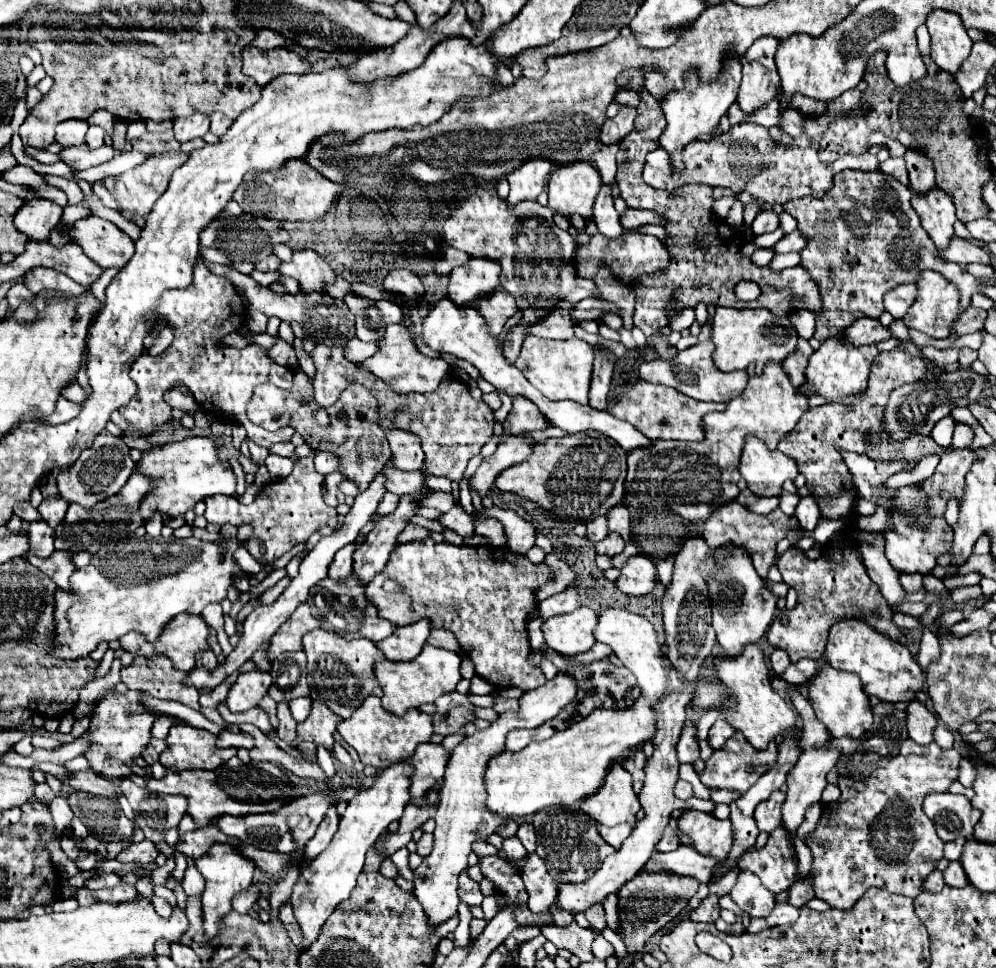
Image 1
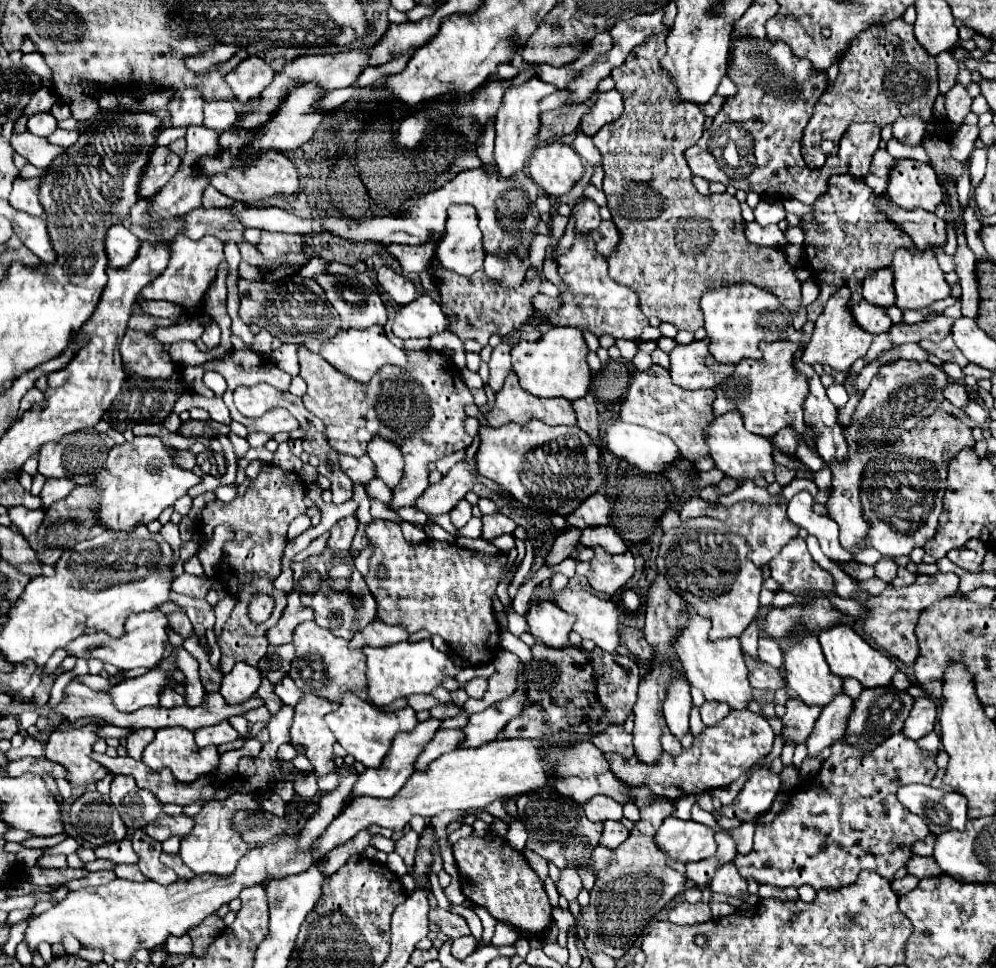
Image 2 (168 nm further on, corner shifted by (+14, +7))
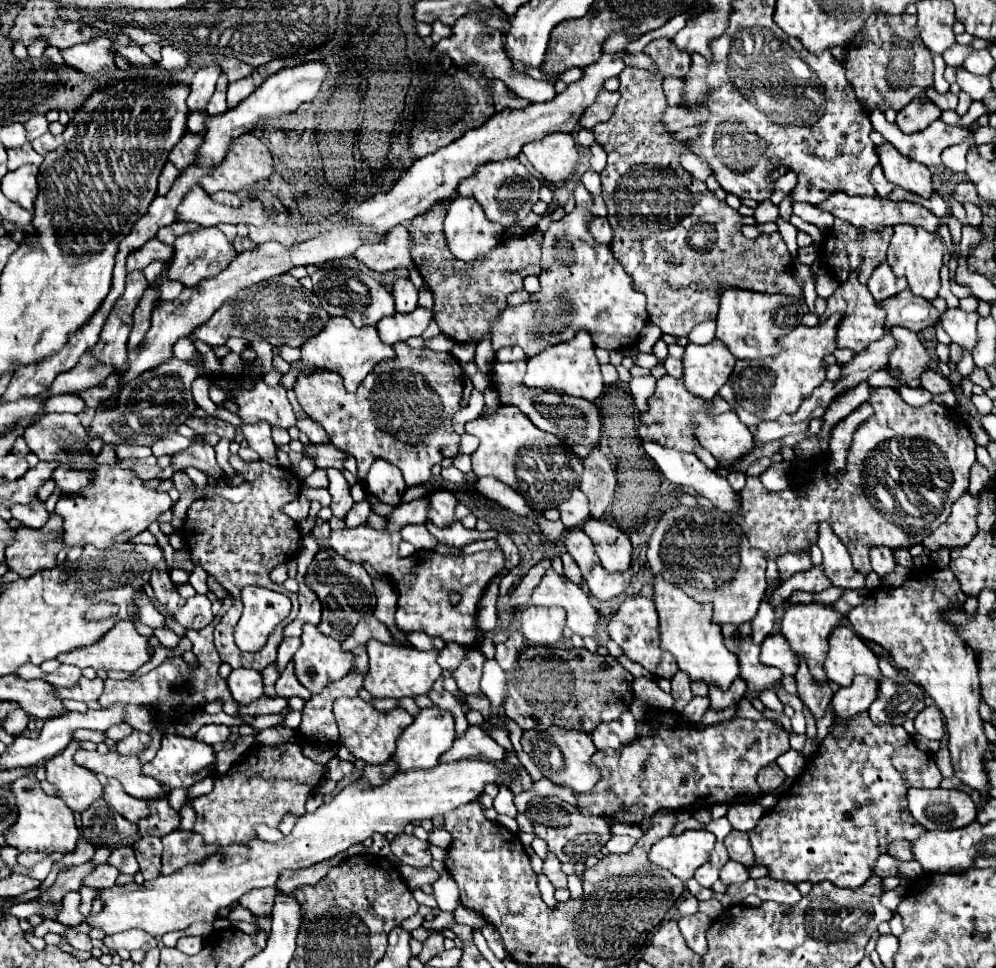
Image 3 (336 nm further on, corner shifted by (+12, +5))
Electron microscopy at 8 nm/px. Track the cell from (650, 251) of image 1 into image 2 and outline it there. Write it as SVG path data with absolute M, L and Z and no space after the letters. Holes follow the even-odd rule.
M602 221L600 227L594 233L590 233L588 237L592 237L592 241L596 243L596 251L604 257L610 257L612 251L620 243L620 231L616 229L614 221Z

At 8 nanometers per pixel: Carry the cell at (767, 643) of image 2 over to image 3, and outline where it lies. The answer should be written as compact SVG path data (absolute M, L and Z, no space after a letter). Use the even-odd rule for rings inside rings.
M772 633L764 639L760 661L770 667L778 667L784 675L796 675L800 663L798 655L788 647L788 641L780 633Z

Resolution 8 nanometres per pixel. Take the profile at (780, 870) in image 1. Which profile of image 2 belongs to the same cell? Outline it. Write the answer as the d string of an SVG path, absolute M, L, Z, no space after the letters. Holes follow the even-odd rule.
M896 733L886 739L870 757L858 757L858 753L850 753L842 741L830 747L830 757L822 763L820 773L800 787L794 789L790 801L782 809L782 813L770 825L758 825L754 835L754 847L746 855L736 855L734 865L742 877L752 877L760 885L774 887L802 887L810 885L816 891L838 891L846 885L852 885L862 869L870 869L880 877L892 881L896 871L908 863L912 857L912 845L924 839L930 829L922 821L922 817L912 815L896 797L896 791L904 783L926 783L934 779L936 767L936 751L926 751L918 747L916 741L908 739L904 733Z

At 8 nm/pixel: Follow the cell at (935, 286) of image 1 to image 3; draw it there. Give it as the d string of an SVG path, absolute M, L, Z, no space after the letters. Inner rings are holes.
M896 225L894 235L890 239L888 263L898 277L908 279L908 285L914 295L932 301L938 297L938 289L940 289L940 269L942 269L944 251L946 245L938 237L938 233L928 233L922 227L912 227L912 225Z

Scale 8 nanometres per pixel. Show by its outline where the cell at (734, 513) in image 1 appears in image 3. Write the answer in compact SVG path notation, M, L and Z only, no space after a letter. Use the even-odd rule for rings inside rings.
M872 387L866 403L872 405L874 413L858 425L848 449L844 473L828 473L828 457L814 457L814 473L806 477L806 485L802 485L800 491L804 495L800 495L796 489L776 493L766 491L758 477L748 477L742 499L742 515L736 517L736 521L740 523L750 545L762 549L768 559L776 559L784 553L810 551L810 545L818 539L818 525L828 523L848 547L854 569L862 575L868 575L872 571L868 563L868 551L872 547L886 545L890 549L900 549L922 543L926 535L944 523L950 505L968 493L970 467L976 461L976 443L964 417L956 409L938 405L934 401L926 403L924 407L910 407L904 403L896 387Z

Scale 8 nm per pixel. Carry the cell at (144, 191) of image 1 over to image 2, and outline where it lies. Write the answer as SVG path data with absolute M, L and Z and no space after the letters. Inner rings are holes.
M154 147L138 183L138 197L152 197L154 193L158 193L178 171L180 163L182 159L168 147Z

